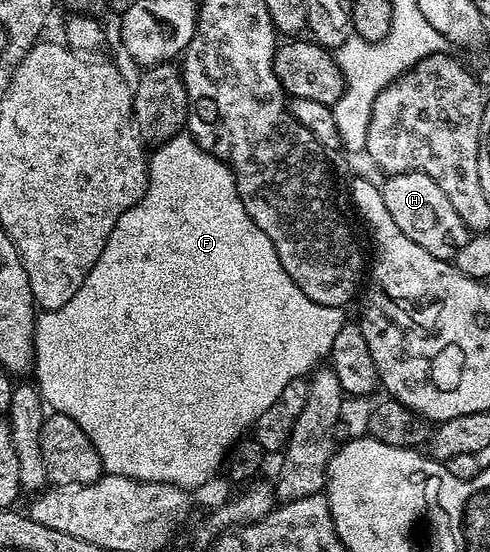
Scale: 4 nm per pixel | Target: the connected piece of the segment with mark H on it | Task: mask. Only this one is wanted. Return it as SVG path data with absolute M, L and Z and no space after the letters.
M405 172L395 176L386 176L385 183L381 185L384 206L388 206L388 214L392 214L392 219L416 246L424 246L428 254L432 254L441 260L453 261L460 250L471 238L471 231L467 228L466 223L452 210L452 202L448 202L444 190L428 178L428 174L419 172Z

